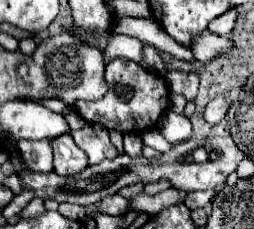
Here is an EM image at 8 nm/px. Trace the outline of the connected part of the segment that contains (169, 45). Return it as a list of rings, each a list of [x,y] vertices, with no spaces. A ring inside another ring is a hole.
[[[120,18],[120,22],[116,22],[114,32],[138,38],[142,42],[148,42],[148,44],[156,46],[158,50],[162,50],[162,52],[178,58],[178,60],[194,62],[192,50],[178,44],[174,38],[170,38],[154,20],[148,20],[148,18]]]

